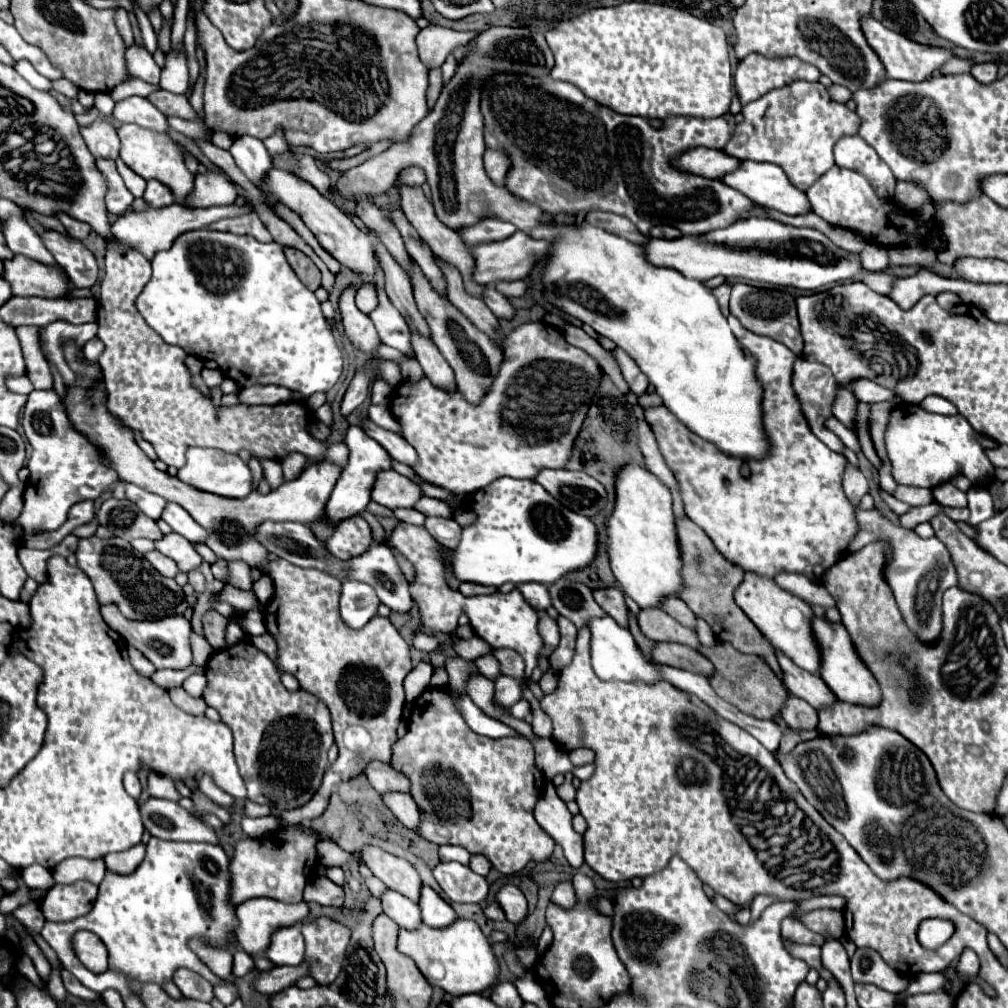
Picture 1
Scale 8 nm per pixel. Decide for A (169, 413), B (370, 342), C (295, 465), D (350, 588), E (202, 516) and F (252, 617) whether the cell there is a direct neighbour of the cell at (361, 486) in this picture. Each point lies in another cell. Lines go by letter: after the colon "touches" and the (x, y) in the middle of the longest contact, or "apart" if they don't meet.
A: touches (348, 452)
B: apart
C: apart
D: apart
E: touches (330, 494)
F: apart

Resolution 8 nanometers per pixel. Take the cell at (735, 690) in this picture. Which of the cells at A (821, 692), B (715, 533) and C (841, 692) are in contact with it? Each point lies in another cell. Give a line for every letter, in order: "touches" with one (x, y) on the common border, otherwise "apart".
A: touches (784, 686)
B: apart
C: apart

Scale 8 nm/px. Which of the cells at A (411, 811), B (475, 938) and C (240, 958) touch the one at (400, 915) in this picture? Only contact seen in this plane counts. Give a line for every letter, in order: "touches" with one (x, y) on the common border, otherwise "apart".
A: apart
B: touches (408, 928)
C: apart

